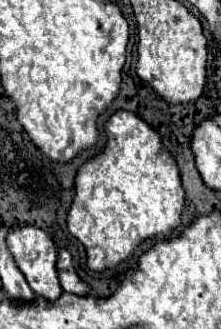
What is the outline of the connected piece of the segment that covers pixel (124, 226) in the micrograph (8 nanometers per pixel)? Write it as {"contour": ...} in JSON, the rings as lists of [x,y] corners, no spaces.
{"contour":[[[116,112],[106,122],[108,142],[106,148],[90,158],[76,176],[76,198],[68,212],[68,230],[86,248],[86,264],[92,272],[102,272],[128,262],[136,248],[148,240],[166,240],[182,224],[184,210],[184,190],[180,184],[180,172],[168,150],[162,148],[160,136],[136,114]]]}

